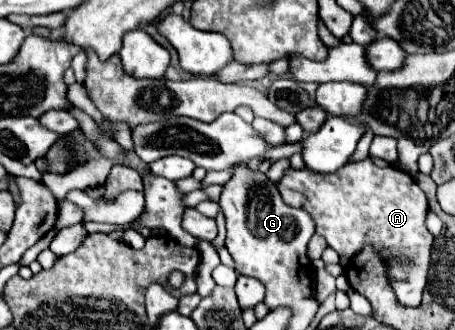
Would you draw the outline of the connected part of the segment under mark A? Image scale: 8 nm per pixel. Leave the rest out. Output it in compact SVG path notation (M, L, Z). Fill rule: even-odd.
M369 158L361 162L349 162L333 174L319 174L309 168L301 168L301 170L289 168L283 174L283 178L277 182L277 190L287 206L301 208L313 216L317 224L317 234L321 234L337 254L347 254L351 258L357 252L361 252L365 244L373 244L373 248L377 248L377 252L385 260L385 266L389 270L391 284L399 302L405 306L415 306L417 302L421 302L421 294L427 284L433 236L425 226L425 216L429 210L427 198L407 172L403 172L397 166L379 168Z

